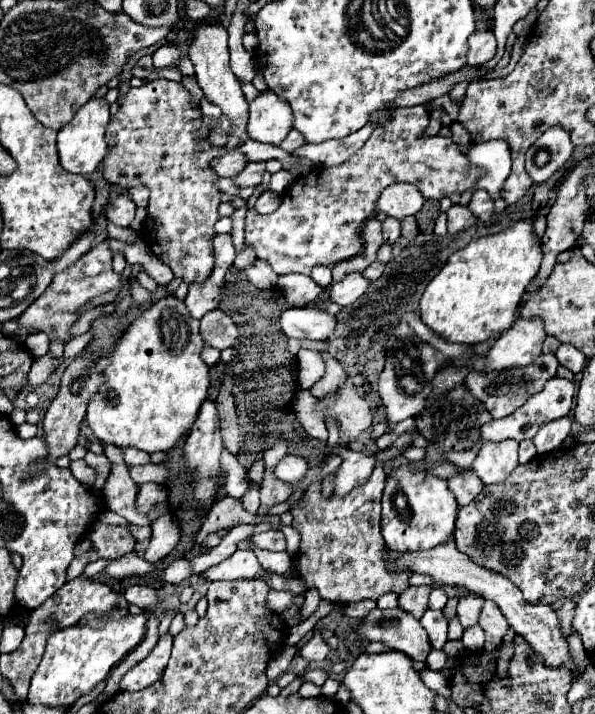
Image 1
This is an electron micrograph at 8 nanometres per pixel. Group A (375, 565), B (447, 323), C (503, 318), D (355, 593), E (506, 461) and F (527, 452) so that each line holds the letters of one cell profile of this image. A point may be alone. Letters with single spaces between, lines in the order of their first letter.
A D
B C
E
F

